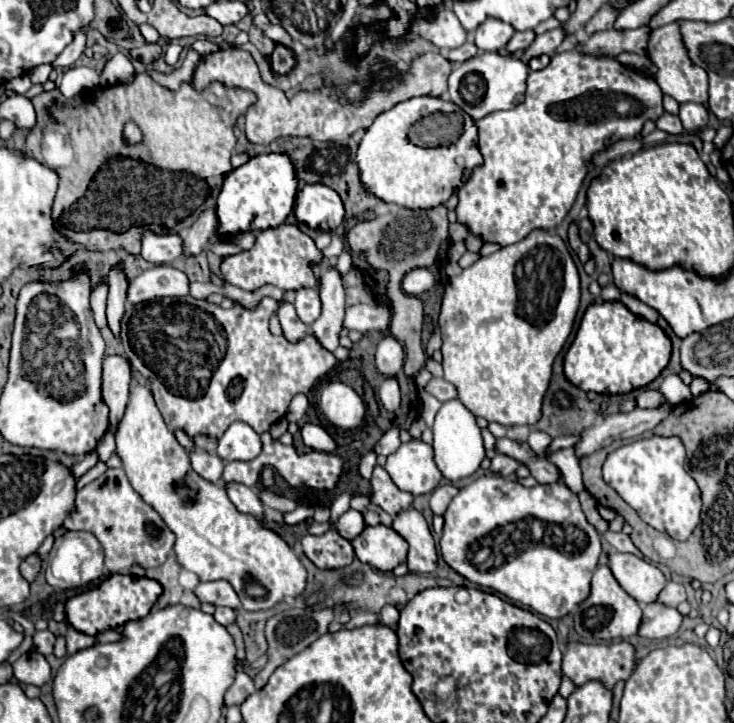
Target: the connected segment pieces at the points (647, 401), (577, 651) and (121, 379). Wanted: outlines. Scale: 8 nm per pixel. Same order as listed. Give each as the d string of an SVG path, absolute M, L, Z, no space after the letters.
M644 390L636 396L636 406L638 408L654 408L656 404L662 404L662 394L658 390Z
M566 642L564 644L564 662L562 674L574 682L574 686L584 686L586 682L598 680L608 690L614 688L618 680L628 680L636 668L636 650L630 642L610 642L610 644L582 644L582 642Z
M106 356L104 358L104 400L110 406L110 432L116 430L120 416L128 404L128 386L130 386L130 364L124 356Z

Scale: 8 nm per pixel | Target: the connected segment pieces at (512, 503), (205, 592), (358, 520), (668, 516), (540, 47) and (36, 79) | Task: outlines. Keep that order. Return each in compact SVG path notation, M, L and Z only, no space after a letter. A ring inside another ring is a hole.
M490 474L476 478L452 498L448 510L444 512L440 552L444 562L472 584L490 588L514 602L536 610L542 616L564 618L588 598L590 578L598 566L602 546L600 534L586 520L580 508L578 496L566 484L536 484L532 488L526 488L520 482ZM568 526L574 526L586 534L582 550L564 544L564 528Z
M226 580L200 582L200 586L196 588L196 596L200 598L200 602L210 602L214 606L228 606L232 610L238 610L242 606L234 588Z
M348 510L348 512L344 512L340 518L338 518L338 522L336 522L336 530L338 530L338 534L342 536L342 538L346 538L346 540L354 540L362 530L364 530L364 518L362 518L362 514L360 512L356 512L356 510Z
M676 436L672 438L642 438L608 454L604 462L604 480L610 484L652 528L686 540L700 522L700 488L684 470L686 452Z
M560 28L536 36L534 42L524 50L522 62L530 62L532 58L542 56L542 54L548 54L548 56L554 54L554 50L560 46L560 42L564 40L564 36L566 36L566 34L564 34L564 30L560 30Z
M44 64L44 66L40 66L40 68L34 68L32 72L30 72L30 80L32 80L32 84L44 84L46 80L48 80L48 74L52 72L52 66L50 64Z

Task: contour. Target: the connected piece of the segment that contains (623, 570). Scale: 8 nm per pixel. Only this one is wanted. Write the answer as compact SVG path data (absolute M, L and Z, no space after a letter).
M612 552L608 566L612 568L612 574L620 586L640 604L656 602L666 586L664 574L654 564L634 554Z

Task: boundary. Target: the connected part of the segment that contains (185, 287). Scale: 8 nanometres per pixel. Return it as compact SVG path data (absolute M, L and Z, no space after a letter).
M156 266L134 278L128 286L128 302L140 304L154 298L184 298L190 294L190 280L172 266Z

